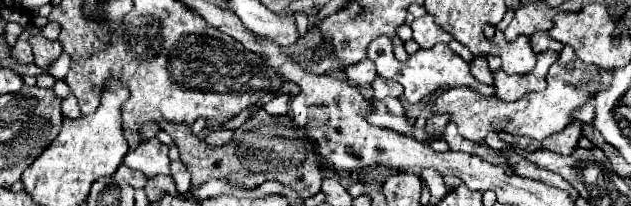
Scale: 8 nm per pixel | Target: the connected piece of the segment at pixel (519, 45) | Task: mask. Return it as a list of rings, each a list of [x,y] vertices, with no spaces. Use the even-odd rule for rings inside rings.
[[[496,30],[492,40],[500,46],[500,58],[502,58],[502,70],[506,74],[526,74],[534,68],[536,54],[532,50],[528,36],[518,36],[512,42],[506,42],[504,36]]]

